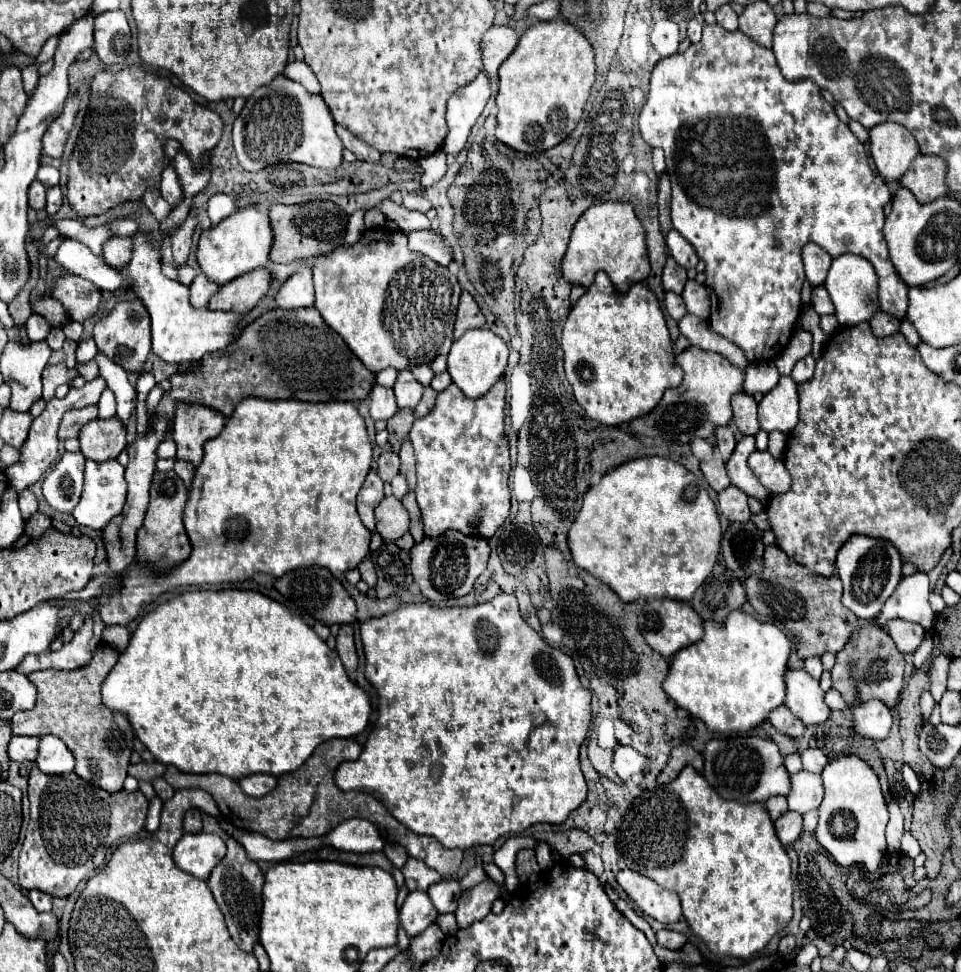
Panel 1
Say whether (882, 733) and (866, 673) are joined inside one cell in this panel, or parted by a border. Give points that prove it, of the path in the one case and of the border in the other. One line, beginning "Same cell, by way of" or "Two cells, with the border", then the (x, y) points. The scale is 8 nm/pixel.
Two cells, with the border (852, 709), (854, 707), (857, 707), (858, 705), (866, 703), (866, 701), (871, 701), (872, 699), (883, 701), (889, 708), (896, 708)

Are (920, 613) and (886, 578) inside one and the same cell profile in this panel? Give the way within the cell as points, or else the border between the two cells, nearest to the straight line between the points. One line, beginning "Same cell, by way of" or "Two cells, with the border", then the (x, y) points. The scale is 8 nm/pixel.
Two cells, with the border (874, 622), (876, 615), (878, 615), (880, 609), (883, 609), (884, 603), (892, 596), (892, 593), (897, 589), (903, 577)

